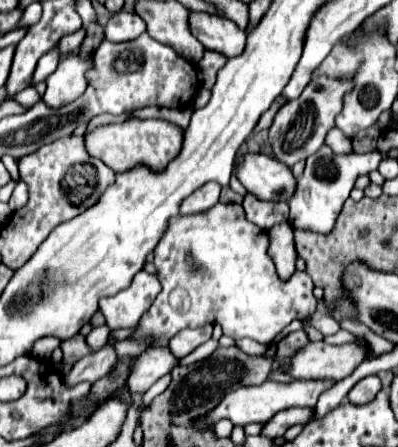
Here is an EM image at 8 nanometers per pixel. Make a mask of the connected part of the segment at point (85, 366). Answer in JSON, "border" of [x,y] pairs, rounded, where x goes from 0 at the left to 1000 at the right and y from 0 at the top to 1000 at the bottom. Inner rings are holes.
{"border":[[[276,752],[276,761],[266,765],[266,774],[256,783],[246,783],[241,792],[226,792],[216,801],[201,801],[181,832],[171,837],[171,864],[186,864],[196,855],[226,855],[236,859],[246,846],[266,841],[281,819],[291,814],[296,796],[291,796],[291,783],[286,783],[286,756]]]}

